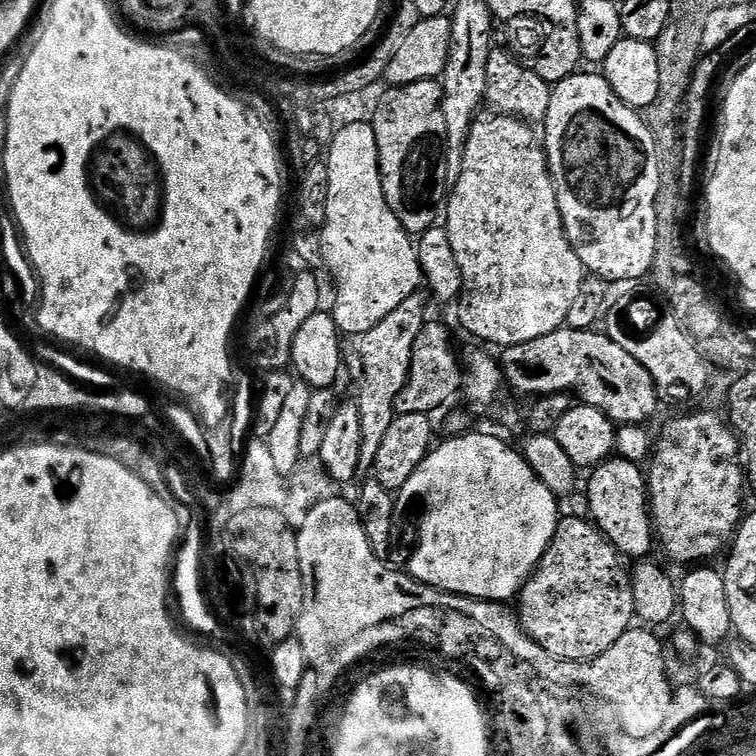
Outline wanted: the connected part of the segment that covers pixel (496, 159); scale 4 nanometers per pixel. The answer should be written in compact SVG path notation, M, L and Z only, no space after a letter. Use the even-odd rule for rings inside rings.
M512 118L516 120L484 120L482 119L479 122L476 122L472 126L472 130L469 134L469 140L465 147L465 156L464 161L462 161L460 168L458 169L458 175L460 177L456 180L456 185L452 188L452 197L448 200L448 221L446 221L446 227L448 229L448 237L450 238L450 246L454 250L454 254L456 255L456 261L458 262L458 266L460 267L460 274L463 280L462 284L462 301L464 300L464 324L469 328L470 331L473 332L474 335L477 336L480 340L489 340L492 344L500 344L499 346L511 346L513 344L525 344L526 342L533 340L534 338L540 338L545 336L546 334L550 334L551 332L556 332L559 328L565 327L566 321L568 319L568 315L570 314L570 310L574 306L574 302L580 296L580 289L586 280L586 271L583 265L580 263L578 258L578 254L574 251L571 246L571 242L567 240L567 234L564 233L563 228L563 220L560 217L560 205L557 199L557 189L555 187L552 188L552 176L548 173L548 168L544 165L544 160L546 161L546 152L542 147L541 137L535 136L534 133L531 132L530 129L527 128L525 121L520 118Z

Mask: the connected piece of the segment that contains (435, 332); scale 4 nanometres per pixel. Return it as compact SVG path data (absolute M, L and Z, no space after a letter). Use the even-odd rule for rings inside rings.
M428 322L417 336L413 344L412 364L409 366L408 381L403 386L396 400L395 415L434 413L455 392L462 388L462 375L460 376L460 360L452 349L452 336L444 324Z

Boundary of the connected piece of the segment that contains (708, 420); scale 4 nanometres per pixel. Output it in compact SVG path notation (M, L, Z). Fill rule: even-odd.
M692 412L689 416L680 416L677 420L672 420L660 432L660 440L655 441L654 451L650 456L651 470L648 470L647 491L649 493L649 511L653 529L660 547L668 554L669 558L676 562L690 562L702 556L714 555L722 538L728 534L731 535L741 523L744 509L742 510L742 494L746 491L746 477L742 465L742 453L740 450L739 439L731 427L727 423L724 424L712 412Z

